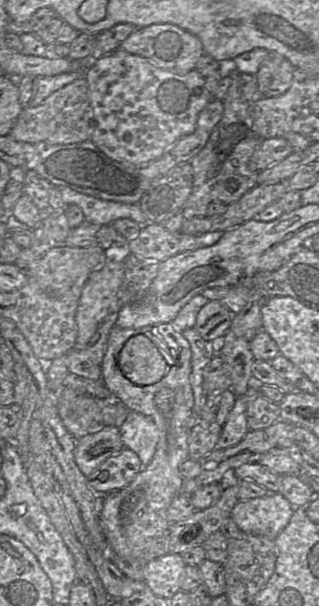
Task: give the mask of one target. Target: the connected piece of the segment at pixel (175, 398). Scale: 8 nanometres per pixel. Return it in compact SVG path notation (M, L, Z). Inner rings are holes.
M163 323L163 324L158 324L158 325L152 326L152 327L143 327L143 328L139 328L139 329L120 328L120 327L114 326L111 329L111 333L110 333L108 341L106 343L105 352L104 352L102 362L100 364L100 368L101 368L101 381L102 381L102 383L104 385L104 387L107 389L107 391L109 393L109 397L119 405L121 410L123 410L125 413L131 414L132 416L134 416L138 419L142 419L142 420L147 421L147 422L153 422L157 428L157 443L156 443L155 449L154 449L154 454L153 454L150 462L148 463L148 465L144 469L140 470L140 472L135 476L135 478L133 479L133 481L129 485L127 485L126 487L122 488L121 490L119 490L117 492L109 493L103 497L102 510L101 510L100 515L99 515L99 523L100 523L102 532L105 536L105 539L107 541L107 544L109 545L111 552L114 555L121 556L121 557L131 557L131 558L143 560L146 563L148 563L151 560L154 560L156 558L159 558L161 556L168 554L169 534L170 534L171 523L167 520L167 510L168 510L170 503L174 499L174 497L177 496L178 494L180 494L182 492L182 489L183 489L183 479L181 478L181 476L179 474L179 466L183 462L185 462L186 460L189 459L188 435L187 435L186 430L184 430L184 426L191 419L191 416L193 414L192 408L194 405L193 390L192 390L192 385L190 383L191 351L190 351L188 342L183 338L182 334L178 333L177 331L175 331L173 329L173 327L170 325L170 323ZM137 335L145 335L147 338L149 338L153 342L153 344L157 348L161 348L164 352L168 353L175 360L175 364L172 365L171 367L168 367L168 365L166 364L166 374L164 375L164 377L162 377L159 381L157 381L151 385L147 385L147 386L138 386L138 385L132 384L130 381L128 381L122 375L122 373L118 367L118 354L119 354L121 348L123 347L123 344L128 339L135 337Z

